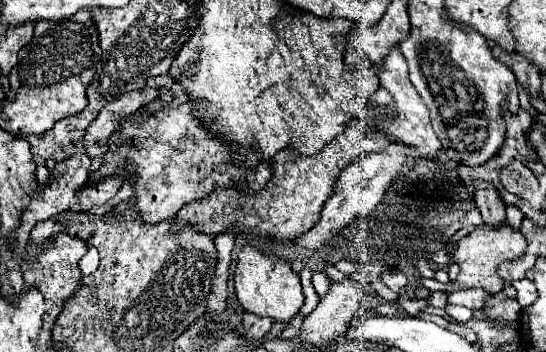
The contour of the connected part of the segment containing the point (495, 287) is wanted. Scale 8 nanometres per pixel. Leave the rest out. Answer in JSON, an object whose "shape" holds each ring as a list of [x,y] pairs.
{"shape":[[[507,222],[503,226],[499,226],[499,228],[481,224],[469,236],[461,238],[457,242],[457,248],[449,256],[449,260],[461,268],[457,280],[455,282],[447,282],[447,284],[439,284],[433,278],[421,278],[421,286],[425,286],[431,292],[447,292],[447,294],[455,292],[455,290],[467,290],[467,288],[483,288],[489,294],[497,294],[503,288],[501,278],[497,278],[497,266],[501,262],[521,258],[521,254],[525,252],[525,246],[527,246],[525,236],[521,232],[513,232],[513,228]]]}

